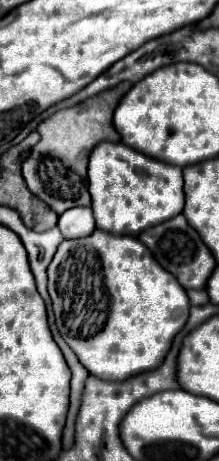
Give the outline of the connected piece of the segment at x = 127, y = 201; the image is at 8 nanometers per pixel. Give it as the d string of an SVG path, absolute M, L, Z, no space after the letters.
M100 143L90 155L88 191L96 229L112 235L138 237L144 229L176 217L184 208L182 169L144 157L122 143Z

